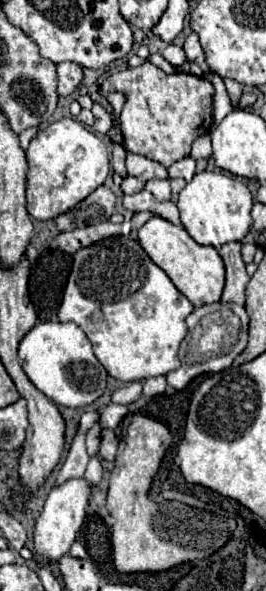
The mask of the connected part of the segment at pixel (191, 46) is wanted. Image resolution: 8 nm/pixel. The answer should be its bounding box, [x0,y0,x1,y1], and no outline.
[184,32,210,72]

